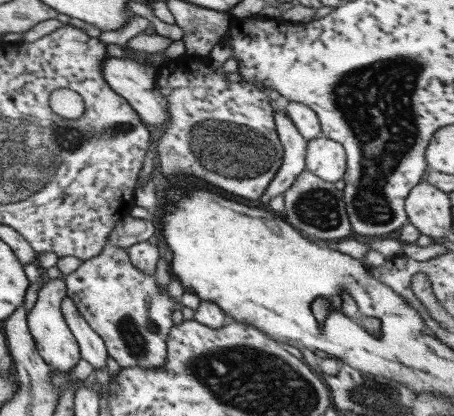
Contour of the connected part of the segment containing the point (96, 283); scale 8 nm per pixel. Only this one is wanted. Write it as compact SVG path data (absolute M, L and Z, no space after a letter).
M107 239L102 251L96 257L92 257L91 260L83 261L74 272L65 276L65 282L67 287L66 296L73 299L76 309L78 309L78 313L80 313L81 317L84 317L84 321L92 327L92 331L100 335L100 339L102 339L106 345L108 355L112 356L117 361L120 369L130 369L130 367L132 367L132 369L162 369L164 365L166 365L165 361L167 358L169 334L170 329L173 327L172 313L175 311L174 304L176 304L177 300L169 294L167 287L162 289L158 285L155 273L147 274L141 269L138 269L136 265L131 262L129 253L123 247L115 246Z

